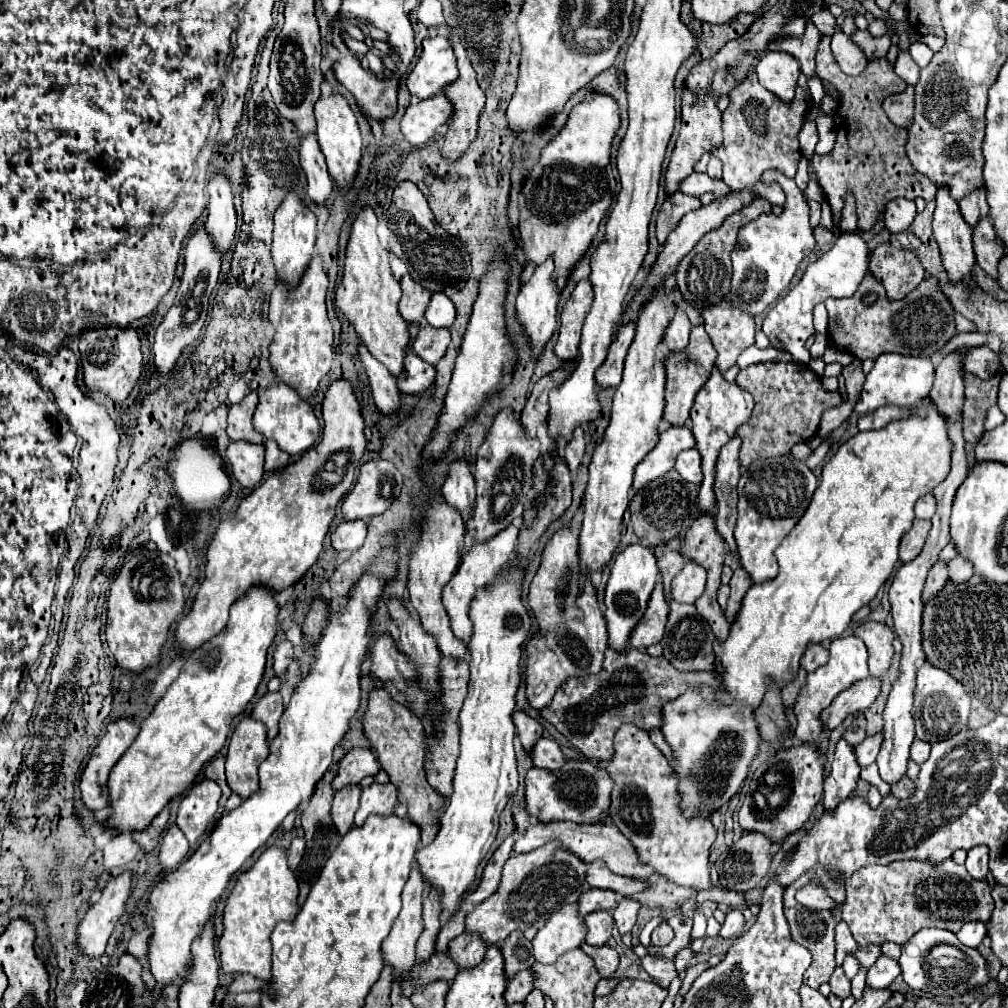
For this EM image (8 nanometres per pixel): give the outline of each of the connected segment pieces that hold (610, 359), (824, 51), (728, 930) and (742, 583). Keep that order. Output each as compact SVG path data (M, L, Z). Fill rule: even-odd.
M634 323L622 325L620 331L616 333L612 345L608 347L608 355L606 361L600 365L600 369L596 371L596 383L606 389L606 387L616 387L622 379L622 369L624 369L624 359L628 353L628 347L634 339Z
M822 35L816 51L816 71L820 79L828 79L842 93L842 103L838 105L838 111L834 115L838 133L836 145L828 155L812 157L812 169L826 195L826 201L832 205L834 225L838 227L840 223L846 193L854 193L856 197L860 229L870 229L884 211L884 203L900 195L906 199L922 197L926 201L932 201L936 197L936 185L918 175L910 159L906 157L904 147L908 131L902 129L902 137L898 137L898 127L886 117L882 109L882 101L886 97L906 89L906 83L892 71L888 59L870 61L864 73L850 77L838 67L832 57L830 35Z
M732 909L728 915L726 915L726 921L724 925L720 927L720 937L728 939L728 937L738 937L742 931L744 931L744 915L742 915L742 909Z
M738 567L730 579L730 587L732 587L732 593L730 593L730 599L728 599L728 609L726 609L726 619L732 621L732 617L736 617L736 611L740 609L740 601L744 597L744 593L750 589L752 585L752 577L742 569Z

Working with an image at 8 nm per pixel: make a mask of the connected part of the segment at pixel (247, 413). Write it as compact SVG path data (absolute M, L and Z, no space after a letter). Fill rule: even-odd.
M250 391L240 403L232 405L228 411L228 437L232 441L248 441L248 443L264 443L264 437L254 431L252 415L258 403L258 395Z

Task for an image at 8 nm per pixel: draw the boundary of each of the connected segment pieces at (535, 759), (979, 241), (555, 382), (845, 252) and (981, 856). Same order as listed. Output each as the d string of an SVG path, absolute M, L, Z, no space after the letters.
M542 737L540 743L536 743L536 749L532 751L532 763L540 769L546 769L548 773L556 773L566 763L566 759L554 739Z
M982 217L976 227L974 227L974 253L976 253L976 263L992 277L996 279L996 267L1000 257L1004 255L1004 247L996 241L994 227L990 217Z
M558 369L546 377L542 377L530 397L528 397L528 403L520 415L520 425L524 427L526 435L528 437L536 437L536 429L540 425L546 425L548 421L548 415L550 415L550 405L548 405L548 395L554 387L558 387L560 383L564 383L564 369Z
M842 233L834 247L830 251L826 251L818 261L810 263L808 269L804 271L802 279L798 285L794 285L768 313L766 319L762 323L762 331L766 333L766 337L770 339L770 345L774 349L780 351L788 351L792 353L794 361L798 363L808 363L810 361L810 353L804 347L806 339L810 335L814 335L814 327L812 327L812 311L818 303L824 303L828 297L850 297L860 281L864 279L868 271L868 247L864 243L864 239L856 233Z
M974 847L968 851L966 859L966 869L974 879L988 879L990 869L988 869L988 849L986 847Z

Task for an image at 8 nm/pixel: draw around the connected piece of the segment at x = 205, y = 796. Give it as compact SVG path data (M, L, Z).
M202 779L182 797L176 823L180 825L192 847L196 847L198 839L206 833L208 823L216 815L218 801L220 787L212 779Z

